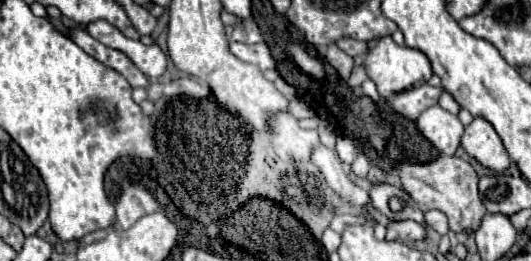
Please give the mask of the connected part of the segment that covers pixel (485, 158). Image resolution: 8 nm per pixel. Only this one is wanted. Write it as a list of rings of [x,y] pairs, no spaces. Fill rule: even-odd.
[[[476,117],[464,129],[462,149],[492,171],[506,171],[510,165],[510,157],[502,145],[502,139],[498,137],[498,133],[494,133],[494,127],[482,117]]]

